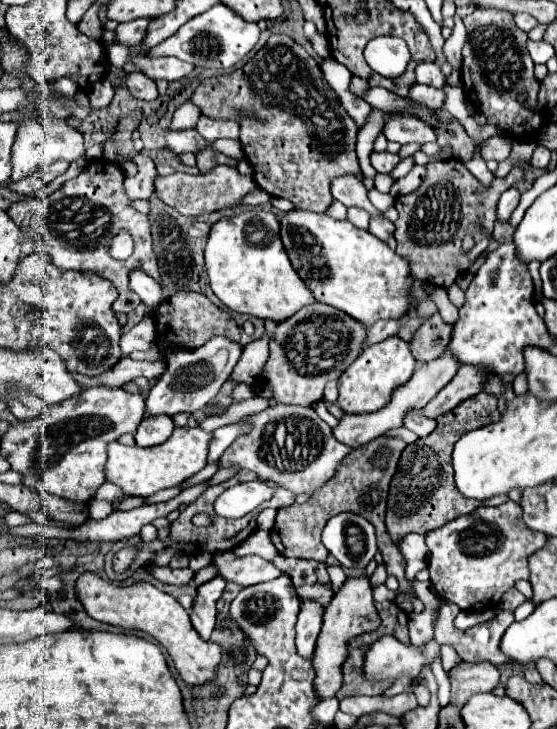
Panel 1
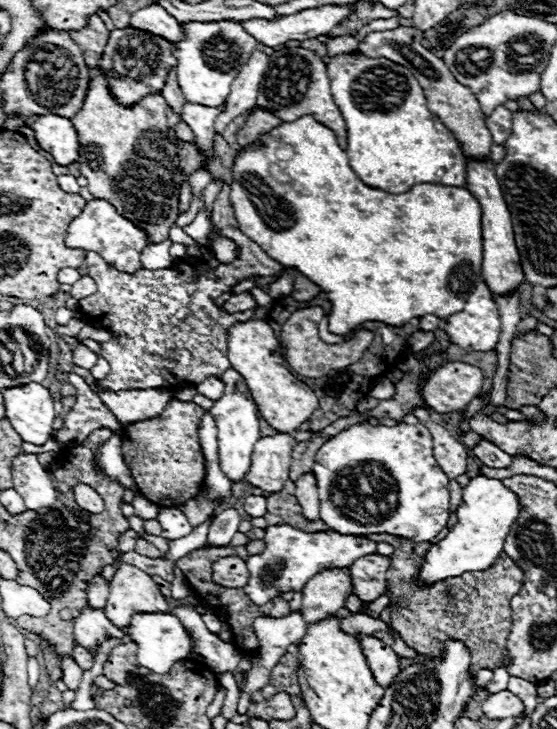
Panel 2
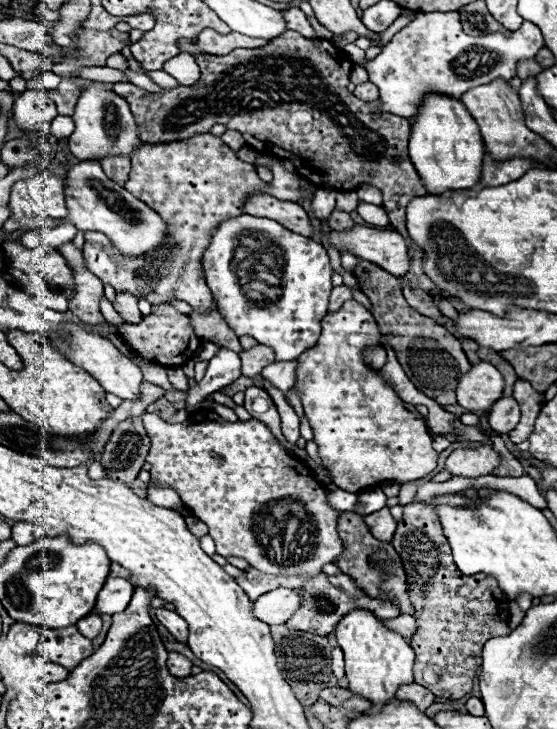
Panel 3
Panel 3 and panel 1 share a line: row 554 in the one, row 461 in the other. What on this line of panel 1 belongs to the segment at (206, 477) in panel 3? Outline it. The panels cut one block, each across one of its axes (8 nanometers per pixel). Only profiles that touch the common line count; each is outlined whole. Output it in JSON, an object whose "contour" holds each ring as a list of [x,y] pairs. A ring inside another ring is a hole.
{"contour":[[[278,404],[270,406],[268,410],[248,416],[246,420],[252,420],[254,428],[250,434],[240,436],[220,458],[220,466],[236,466],[238,470],[252,470],[258,474],[262,480],[270,480],[274,484],[280,484],[294,494],[314,494],[322,484],[326,484],[334,472],[336,466],[342,462],[342,458],[352,452],[352,448],[344,446],[338,442],[332,434],[332,428],[316,416],[316,412],[308,406],[288,406],[288,404]],[[282,428],[286,432],[282,438],[276,438],[274,432]],[[272,448],[278,448],[280,452]]]}

